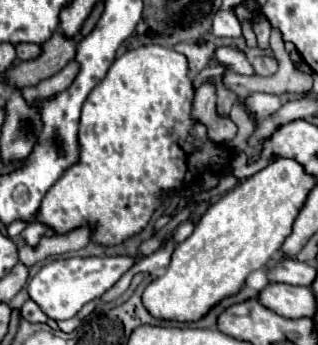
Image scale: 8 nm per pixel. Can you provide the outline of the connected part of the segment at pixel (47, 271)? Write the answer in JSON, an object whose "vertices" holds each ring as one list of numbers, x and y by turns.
{"vertices":[[194,203,181,210,161,232,157,232,153,238,149,238,147,242,143,242,137,250,135,256,109,256,109,258,63,258,63,260,53,260,49,264,45,264,27,284,27,292,29,298,47,314,47,318,61,322,61,320,69,320,73,318,87,302,99,298,101,294,105,294,133,264,137,264,139,260,143,260,145,256,157,252,167,238,171,238,171,234,175,232,175,228,185,222,190,213,198,204]]}

